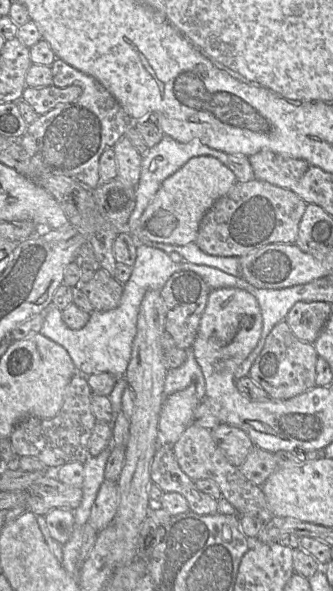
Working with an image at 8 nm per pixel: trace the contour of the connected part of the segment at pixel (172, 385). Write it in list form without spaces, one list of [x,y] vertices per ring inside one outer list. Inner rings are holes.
[[[192,347],[185,349],[187,359],[178,368],[168,369],[164,390],[163,403],[171,394],[184,390],[190,384],[194,383],[196,386],[196,395],[200,401],[206,397],[206,381],[199,366]]]

